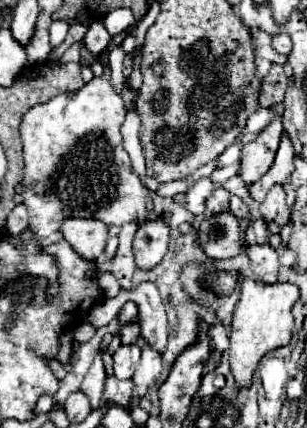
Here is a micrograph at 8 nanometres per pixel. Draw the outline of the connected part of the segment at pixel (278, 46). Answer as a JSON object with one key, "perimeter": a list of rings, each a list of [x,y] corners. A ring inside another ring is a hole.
{"perimeter":[[[277,34],[277,36],[273,36],[273,48],[279,54],[289,54],[291,52],[291,38],[289,38],[289,34]]]}

